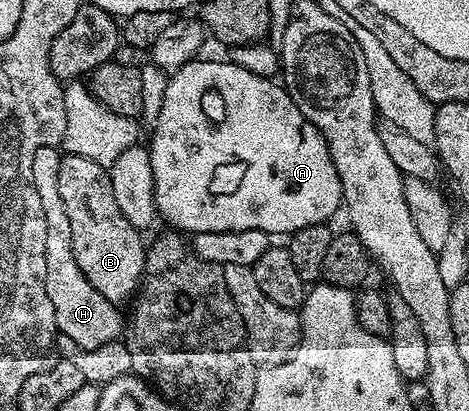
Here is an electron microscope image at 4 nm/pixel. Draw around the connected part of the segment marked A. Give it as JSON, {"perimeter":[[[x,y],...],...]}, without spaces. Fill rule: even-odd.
{"perimeter":[[[196,58],[190,60],[188,64],[182,66],[182,68],[173,72],[168,77],[169,85],[167,86],[166,93],[163,97],[163,108],[159,112],[159,118],[156,123],[152,125],[153,130],[153,142],[148,143],[149,157],[151,158],[151,170],[153,171],[153,177],[155,178],[155,202],[157,203],[157,210],[162,221],[166,220],[166,225],[172,226],[174,229],[180,230],[185,234],[196,234],[199,232],[234,232],[235,230],[263,230],[270,234],[276,234],[276,232],[285,232],[284,234],[292,234],[303,230],[307,226],[315,226],[316,224],[324,224],[332,221],[332,216],[336,214],[337,208],[342,207],[343,201],[341,198],[341,179],[339,174],[335,170],[335,162],[331,162],[331,154],[329,153],[329,147],[327,142],[323,138],[323,134],[317,127],[312,124],[305,115],[299,110],[299,106],[295,106],[295,102],[290,98],[289,93],[285,91],[284,87],[276,79],[260,77],[259,74],[253,74],[250,70],[245,69],[243,66],[239,66],[232,62],[225,62],[220,64],[217,60],[203,60],[203,58]]]}

